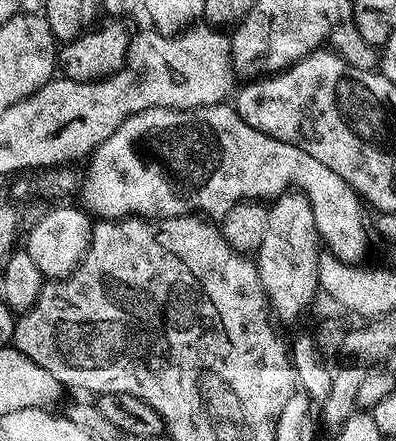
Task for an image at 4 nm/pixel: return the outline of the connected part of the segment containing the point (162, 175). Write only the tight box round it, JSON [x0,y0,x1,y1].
[82,102,367,264]

